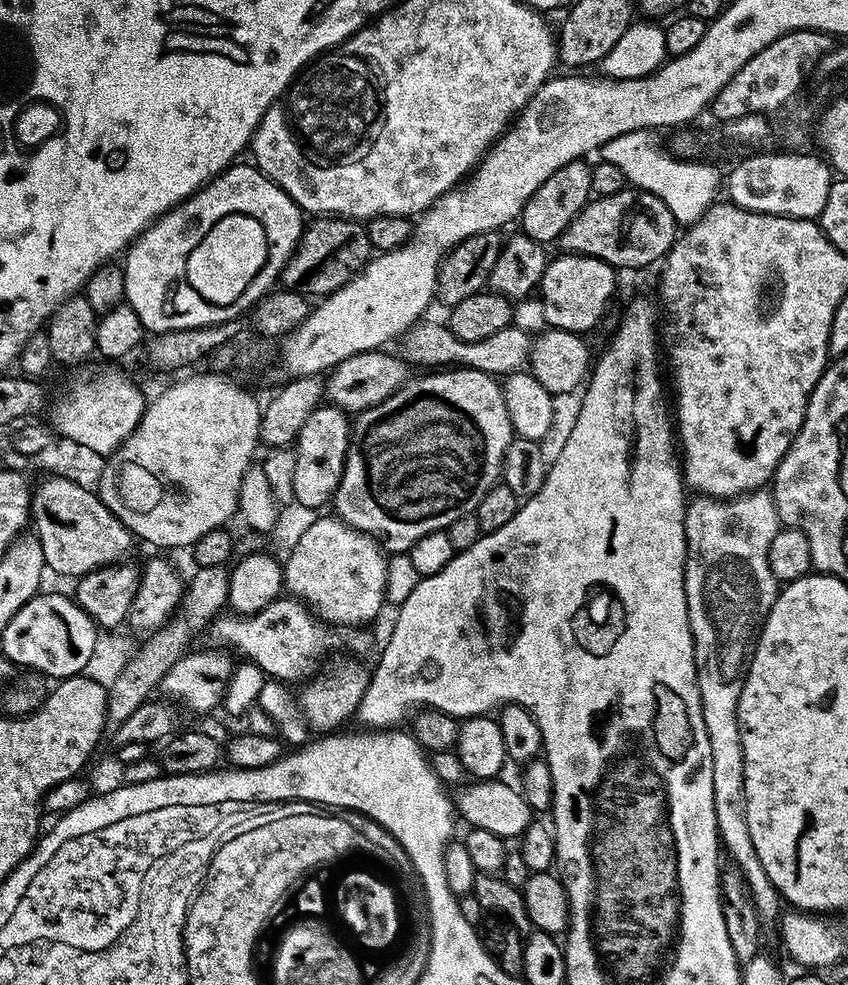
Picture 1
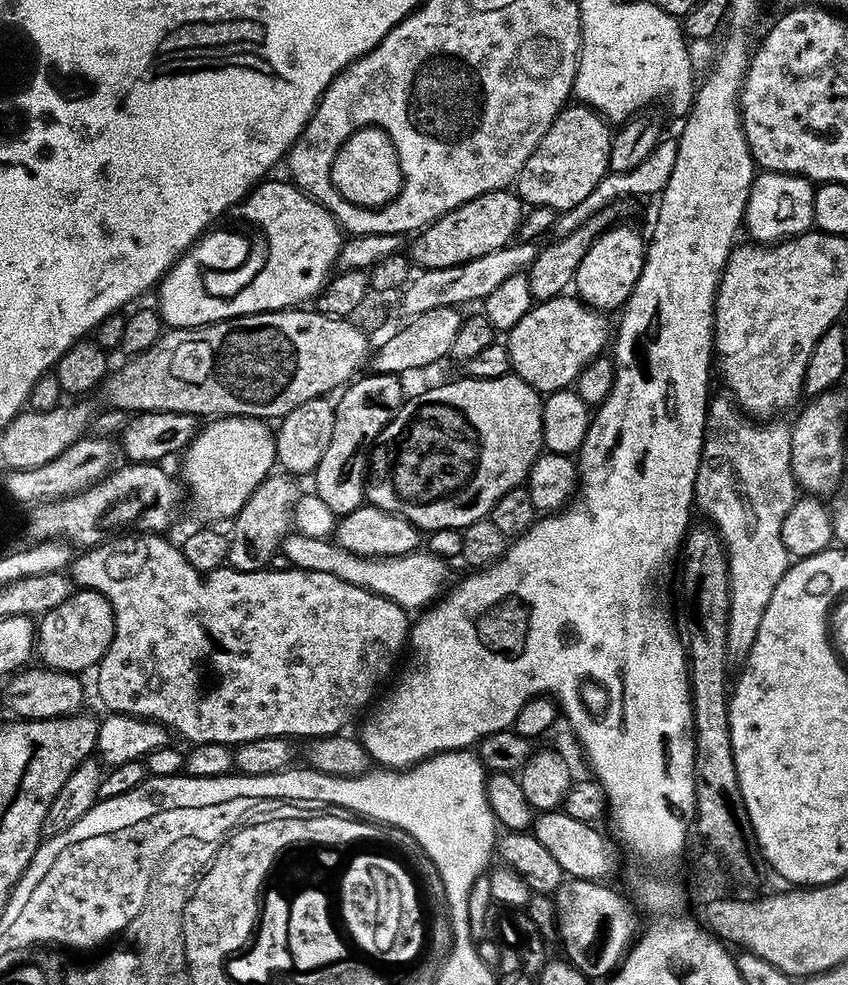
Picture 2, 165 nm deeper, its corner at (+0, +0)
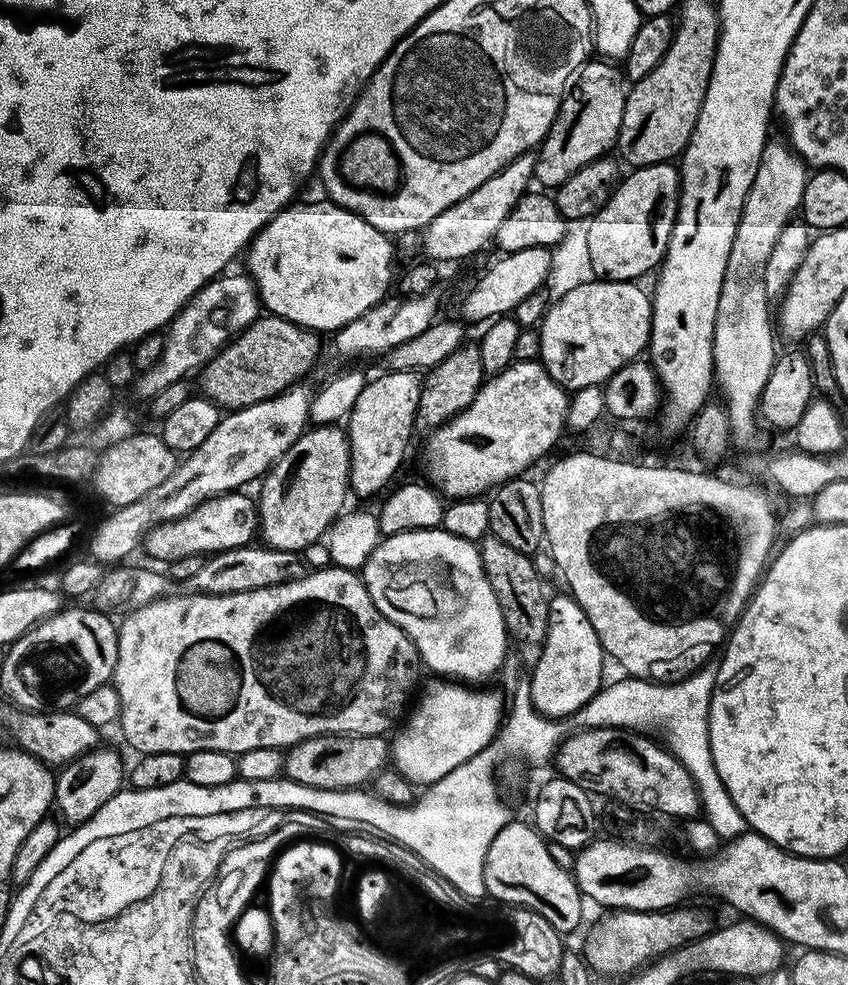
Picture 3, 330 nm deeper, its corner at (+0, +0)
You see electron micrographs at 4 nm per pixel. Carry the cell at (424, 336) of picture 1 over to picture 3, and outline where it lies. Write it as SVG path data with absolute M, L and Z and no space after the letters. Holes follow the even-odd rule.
M595 278L577 286L558 301L549 303L538 324L540 333L540 363L566 390L603 386L615 372L637 359L647 349L652 333L652 301L639 283L630 280L601 280Z

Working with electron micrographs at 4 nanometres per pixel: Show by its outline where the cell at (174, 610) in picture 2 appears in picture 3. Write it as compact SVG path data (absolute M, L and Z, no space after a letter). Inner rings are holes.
M329 566L312 570L300 580L271 585L269 588L252 589L249 592L220 595L196 592L182 593L172 597L163 596L158 600L133 607L131 610L133 612L124 621L121 619L118 624L116 633L118 662L111 683L115 685L117 696L120 699L118 727L120 726L124 731L129 746L137 748L137 753L140 754L145 752L187 754L198 750L222 750L239 754L246 750L258 750L259 748L287 750L292 745L315 736L337 734L384 736L387 728L392 723L395 725L405 715L417 691L416 679L419 678L420 672L422 673L422 661L416 648L412 645L412 639L398 626L394 626L390 618L380 613L378 606L374 606L363 579L350 568Z

